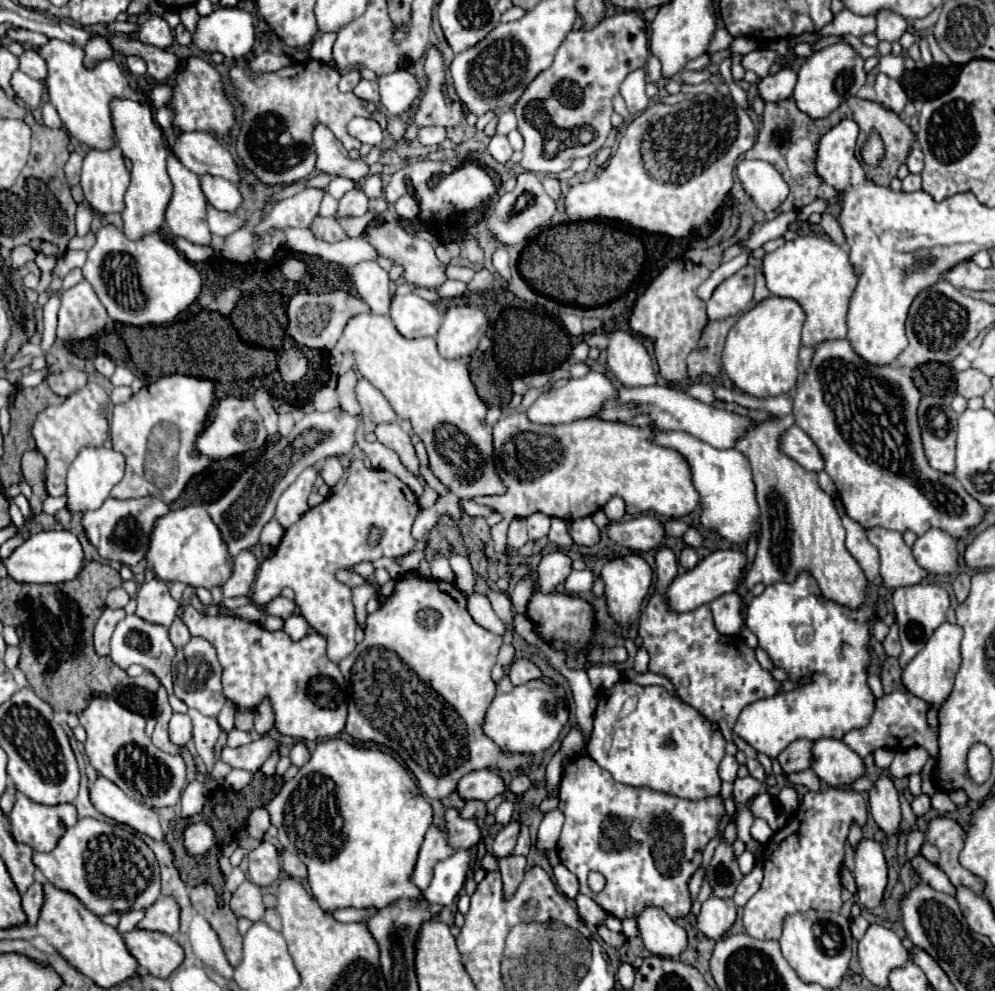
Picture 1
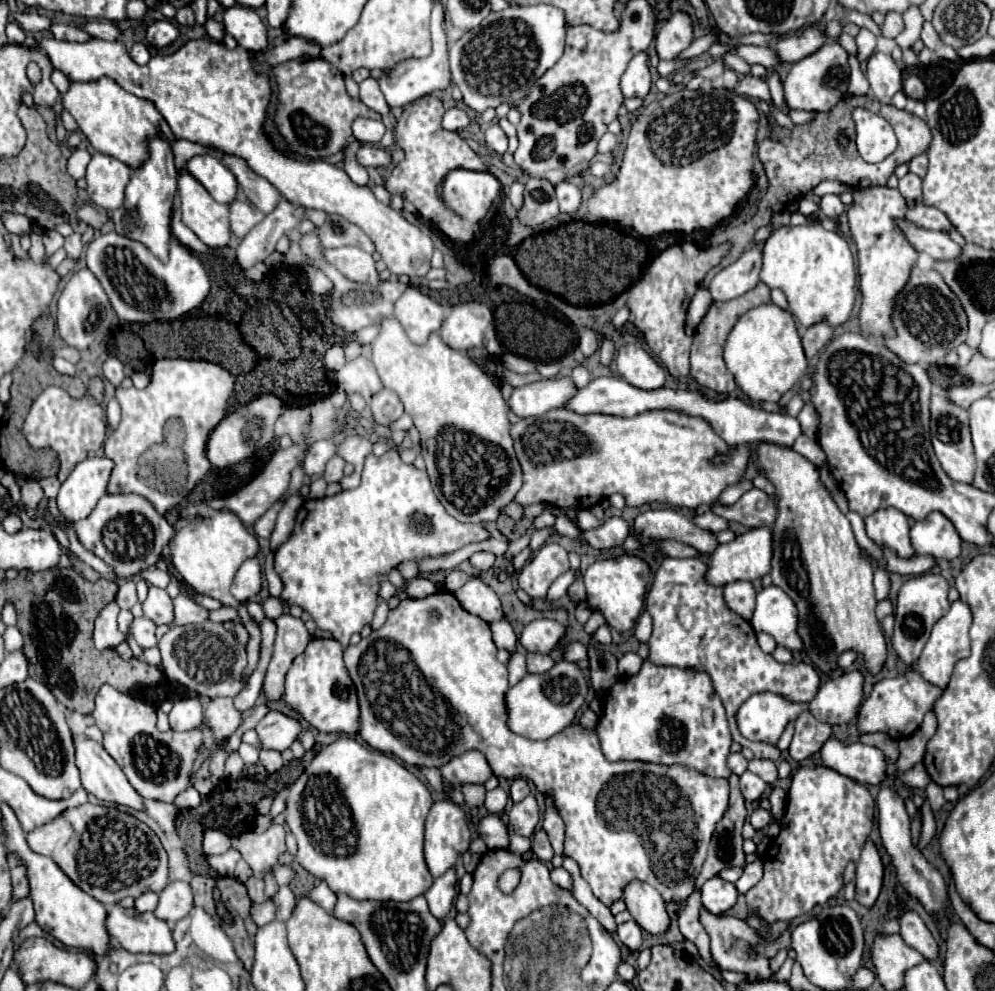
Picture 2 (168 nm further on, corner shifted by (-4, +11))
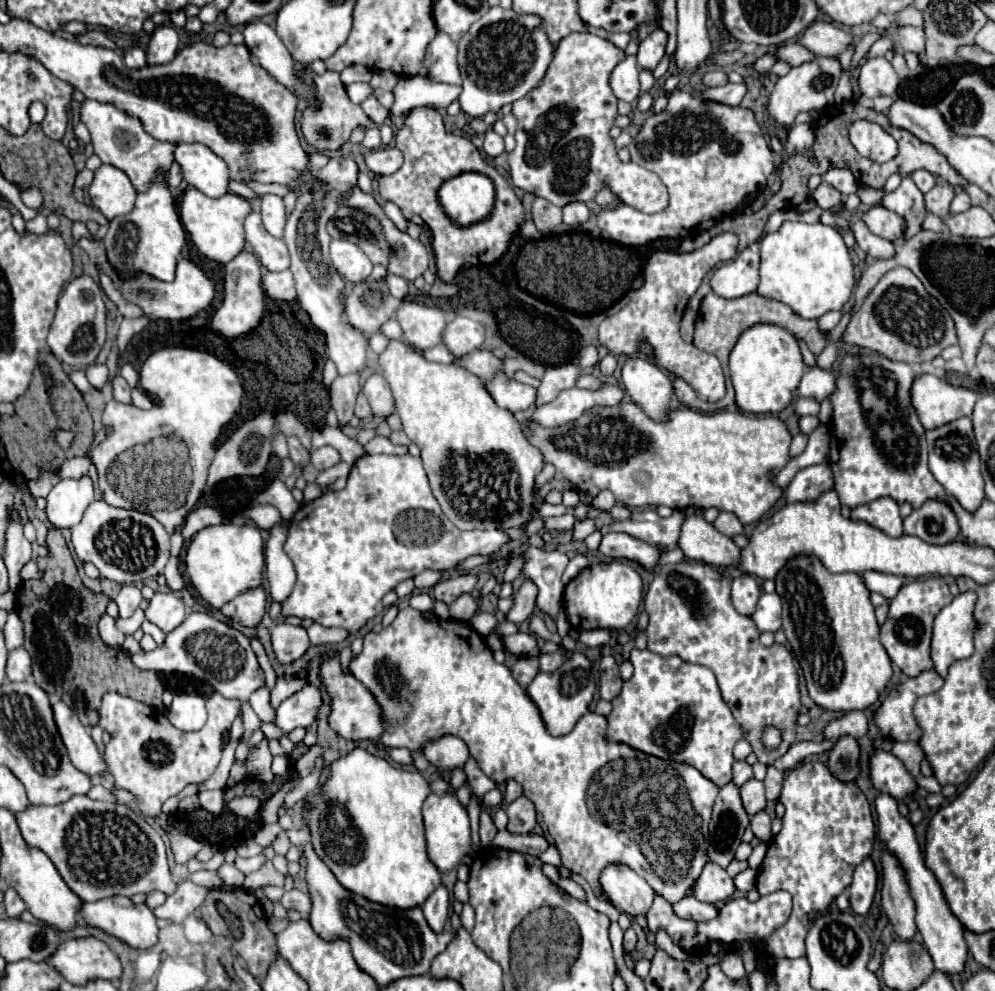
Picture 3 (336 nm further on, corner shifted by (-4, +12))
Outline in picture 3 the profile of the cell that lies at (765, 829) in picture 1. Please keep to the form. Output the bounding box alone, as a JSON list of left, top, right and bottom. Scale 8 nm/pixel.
[750,812,772,844]

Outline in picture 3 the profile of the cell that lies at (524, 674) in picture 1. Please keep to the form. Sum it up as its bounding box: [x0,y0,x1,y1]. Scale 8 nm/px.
[540,646,568,672]

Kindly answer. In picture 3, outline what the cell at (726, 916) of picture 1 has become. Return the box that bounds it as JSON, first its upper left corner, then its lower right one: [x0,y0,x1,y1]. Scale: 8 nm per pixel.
[692,862,734,902]

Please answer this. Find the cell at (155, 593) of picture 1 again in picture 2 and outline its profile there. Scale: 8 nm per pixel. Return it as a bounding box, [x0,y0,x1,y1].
[142,585,174,625]

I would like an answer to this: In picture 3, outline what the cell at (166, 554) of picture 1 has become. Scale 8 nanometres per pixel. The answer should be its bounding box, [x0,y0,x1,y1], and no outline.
[186,524,264,608]

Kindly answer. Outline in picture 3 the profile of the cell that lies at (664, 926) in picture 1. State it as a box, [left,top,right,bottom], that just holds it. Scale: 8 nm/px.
[598,864,654,916]

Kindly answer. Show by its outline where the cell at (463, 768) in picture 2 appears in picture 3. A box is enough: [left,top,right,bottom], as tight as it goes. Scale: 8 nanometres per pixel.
[422,736,470,770]

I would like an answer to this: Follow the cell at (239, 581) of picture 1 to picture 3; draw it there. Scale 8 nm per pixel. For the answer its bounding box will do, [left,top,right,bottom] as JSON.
[220,588,266,628]

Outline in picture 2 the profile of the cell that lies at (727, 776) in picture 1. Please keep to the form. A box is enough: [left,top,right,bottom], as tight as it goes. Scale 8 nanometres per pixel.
[728,753,748,775]

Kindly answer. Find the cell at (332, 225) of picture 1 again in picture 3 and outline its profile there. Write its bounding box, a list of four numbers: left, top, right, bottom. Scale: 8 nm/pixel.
[328,206,392,266]

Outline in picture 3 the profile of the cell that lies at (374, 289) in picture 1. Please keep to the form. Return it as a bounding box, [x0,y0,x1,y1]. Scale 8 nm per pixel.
[330,240,372,282]

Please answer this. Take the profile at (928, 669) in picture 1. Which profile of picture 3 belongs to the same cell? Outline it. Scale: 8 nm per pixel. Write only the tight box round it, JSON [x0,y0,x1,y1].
[932,592,978,676]

